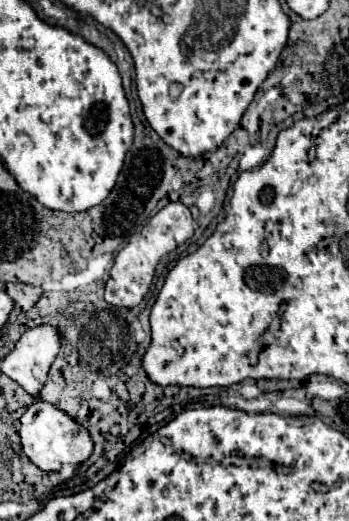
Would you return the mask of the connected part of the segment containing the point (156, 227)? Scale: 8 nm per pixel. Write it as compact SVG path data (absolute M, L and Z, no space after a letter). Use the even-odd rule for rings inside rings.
M170 202L166 208L162 208L150 222L142 228L142 232L130 240L116 256L116 262L110 270L110 278L106 282L106 302L122 308L134 308L138 306L144 296L150 290L150 284L154 280L156 264L162 256L174 252L180 244L190 240L194 236L194 220L190 210L182 202Z

